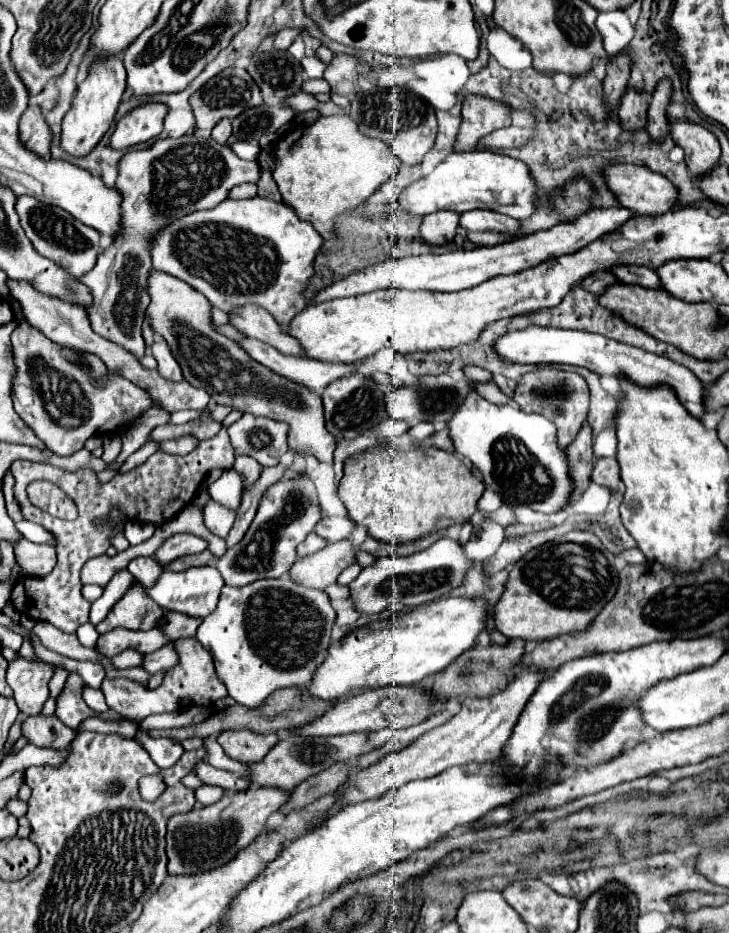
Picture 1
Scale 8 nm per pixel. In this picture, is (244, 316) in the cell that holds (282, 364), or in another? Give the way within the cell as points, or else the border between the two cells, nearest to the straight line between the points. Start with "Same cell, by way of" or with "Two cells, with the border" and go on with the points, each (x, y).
Two cells, with the border (245, 336), (263, 341), (284, 355), (292, 357), (305, 356)

